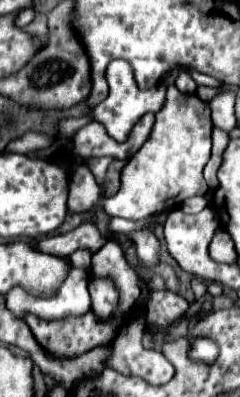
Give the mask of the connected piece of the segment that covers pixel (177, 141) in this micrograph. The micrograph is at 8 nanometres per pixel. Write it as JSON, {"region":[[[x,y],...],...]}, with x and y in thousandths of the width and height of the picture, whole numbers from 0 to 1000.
{"region":[[[696,219],[696,244],[679,275],[663,275],[646,290],[629,345],[513,421],[496,486],[479,496],[429,501],[371,421],[329,416],[296,446],[288,531],[338,537],[379,531],[388,516],[421,516],[463,547],[571,557],[663,531],[704,531],[721,516],[738,526],[779,496],[854,491],[863,461],[846,451],[846,421],[879,395],[879,335],[888,305],[871,259],[838,254],[821,234],[754,234],[738,219]]]}

